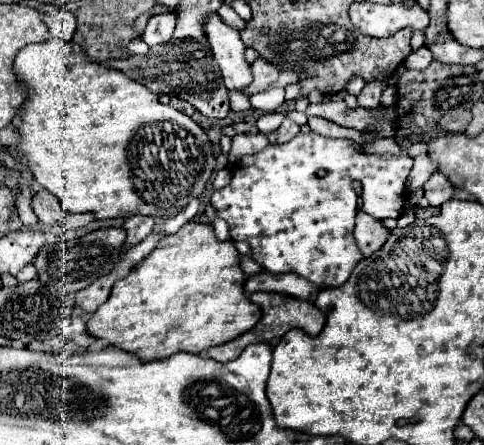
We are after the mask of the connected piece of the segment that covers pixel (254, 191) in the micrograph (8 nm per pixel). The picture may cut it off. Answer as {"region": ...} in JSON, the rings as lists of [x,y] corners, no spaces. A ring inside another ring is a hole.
{"region":[[[298,133],[294,139],[290,139],[288,143],[282,143],[282,145],[268,145],[264,151],[260,153],[254,153],[254,155],[248,155],[248,157],[242,157],[242,159],[248,159],[248,165],[238,165],[234,171],[232,171],[232,179],[226,187],[218,189],[212,193],[210,197],[210,203],[212,207],[216,209],[216,217],[224,219],[230,227],[230,237],[234,241],[246,241],[252,249],[250,257],[268,273],[296,273],[300,277],[306,277],[316,289],[330,289],[330,287],[340,287],[348,281],[354,265],[362,259],[362,253],[358,251],[356,243],[354,243],[354,237],[352,237],[352,229],[354,229],[354,219],[356,219],[356,213],[358,211],[364,211],[372,217],[378,217],[378,219],[384,219],[384,217],[394,217],[398,219],[402,215],[402,209],[404,209],[404,181],[414,165],[412,157],[406,155],[406,153],[400,153],[400,155],[366,155],[366,153],[360,153],[352,147],[352,141],[348,139],[330,139],[330,137],[324,137],[324,135],[318,135],[318,133]],[[358,179],[362,183],[362,193],[358,195],[352,187],[352,181]]]}

